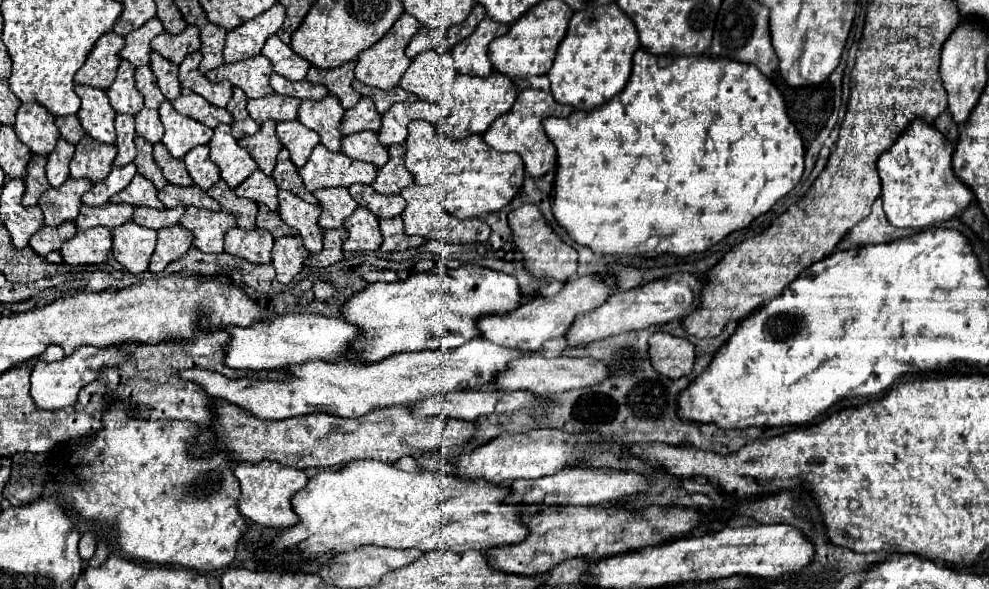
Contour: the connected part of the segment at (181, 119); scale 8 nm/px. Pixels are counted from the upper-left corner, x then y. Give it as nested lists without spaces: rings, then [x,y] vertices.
[[[167,100],[159,106],[159,116],[165,126],[165,136],[161,138],[161,142],[173,158],[183,158],[191,148],[209,144],[213,136],[211,128],[199,124],[197,120],[191,120],[189,116],[175,112],[171,102]]]

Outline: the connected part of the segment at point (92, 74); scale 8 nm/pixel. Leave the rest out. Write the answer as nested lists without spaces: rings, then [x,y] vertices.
[[[107,32],[105,36],[101,36],[91,54],[87,56],[85,64],[75,74],[73,82],[107,90],[115,80],[119,66],[119,50],[123,48],[123,44],[125,40],[115,32]]]

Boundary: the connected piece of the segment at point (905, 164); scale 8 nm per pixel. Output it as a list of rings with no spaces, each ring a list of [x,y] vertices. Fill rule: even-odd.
[[[915,120],[907,132],[881,154],[877,162],[879,178],[883,184],[881,200],[887,220],[895,228],[923,230],[935,222],[945,222],[959,216],[973,200],[973,192],[955,178],[951,168],[953,144],[923,120]]]

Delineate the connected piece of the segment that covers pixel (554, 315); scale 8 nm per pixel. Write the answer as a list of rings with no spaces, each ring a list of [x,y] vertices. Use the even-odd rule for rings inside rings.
[[[595,274],[581,276],[581,278],[567,282],[563,286],[563,290],[559,294],[555,294],[553,298],[535,296],[535,298],[523,302],[521,306],[517,306],[515,310],[479,316],[477,328],[481,332],[481,338],[485,338],[493,344],[499,344],[505,348],[519,348],[525,352],[537,352],[545,340],[555,338],[555,336],[565,336],[567,328],[571,328],[577,314],[597,308],[599,304],[603,304],[603,300],[607,300],[607,294],[611,294],[611,292],[615,292],[615,290],[609,288],[603,278],[599,278]]]

